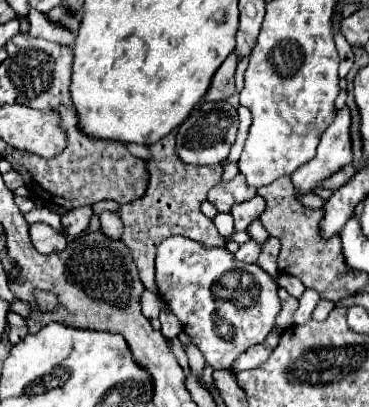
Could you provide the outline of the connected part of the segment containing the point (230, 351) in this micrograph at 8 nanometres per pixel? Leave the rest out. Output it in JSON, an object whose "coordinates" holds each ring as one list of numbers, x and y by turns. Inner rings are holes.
{"coordinates":[[169,237,157,247,157,285,161,293,169,299,171,311,183,325,183,331,191,337,191,343,199,347,205,361,215,369,227,369,233,361,245,353,245,349,265,341,271,327,275,325,275,317,281,309,277,297,277,283,271,275,267,275,259,265,241,265,233,261,233,255,227,249,207,249,193,239,185,237]]}

